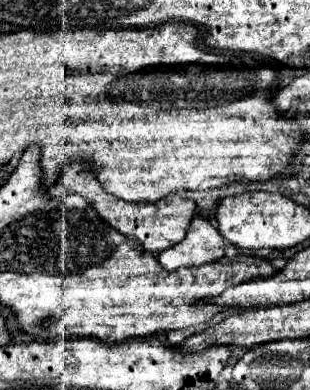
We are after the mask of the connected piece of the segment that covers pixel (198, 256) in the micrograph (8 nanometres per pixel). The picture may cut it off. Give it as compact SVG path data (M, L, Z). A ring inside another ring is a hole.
M194 217L187 231L187 239L177 243L175 247L159 253L159 261L167 267L167 271L179 267L195 267L207 261L217 261L225 253L225 239L221 233L203 217Z

